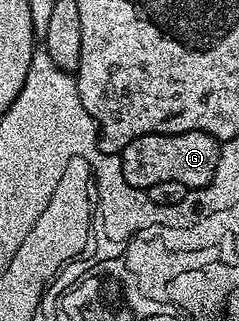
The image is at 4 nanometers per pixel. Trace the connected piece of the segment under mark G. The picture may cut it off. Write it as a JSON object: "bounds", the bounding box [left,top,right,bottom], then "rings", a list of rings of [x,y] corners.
{"bounds":[118,132,220,190],"rings":[[[182,132],[181,134],[149,134],[129,142],[118,157],[125,182],[129,186],[146,190],[159,182],[181,182],[188,190],[203,188],[217,174],[220,141],[204,132]]]}

